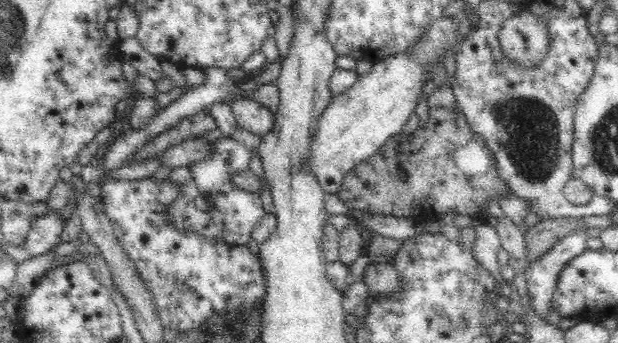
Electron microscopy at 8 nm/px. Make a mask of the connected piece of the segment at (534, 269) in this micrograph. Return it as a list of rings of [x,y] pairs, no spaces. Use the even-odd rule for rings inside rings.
[[[577,227],[573,229],[568,236],[558,240],[558,242],[549,250],[544,253],[539,259],[527,264],[524,267],[526,287],[528,293],[530,293],[530,305],[537,313],[540,313],[542,317],[547,317],[549,313],[549,307],[551,307],[551,297],[553,297],[553,291],[557,285],[557,277],[559,277],[560,271],[577,255],[581,255],[588,247],[586,241],[588,239],[586,227]]]

